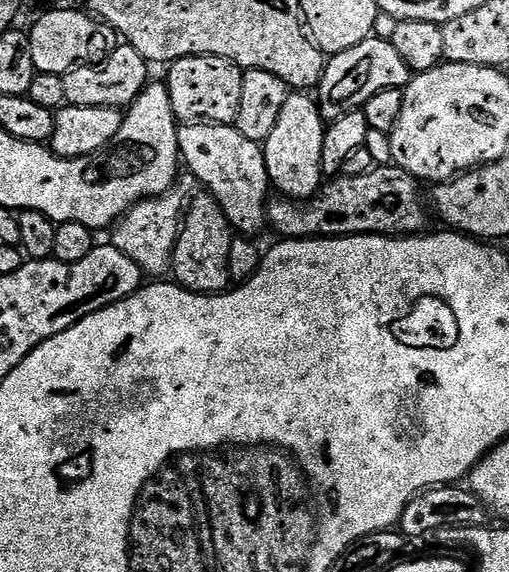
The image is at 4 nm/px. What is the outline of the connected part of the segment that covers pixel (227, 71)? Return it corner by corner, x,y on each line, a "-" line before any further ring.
194,54
192,58
178,58
170,63
171,70
165,75
169,100
171,101
171,113
180,123
210,122
217,126
232,125
241,108
241,80
243,71
224,58
214,58
204,54

